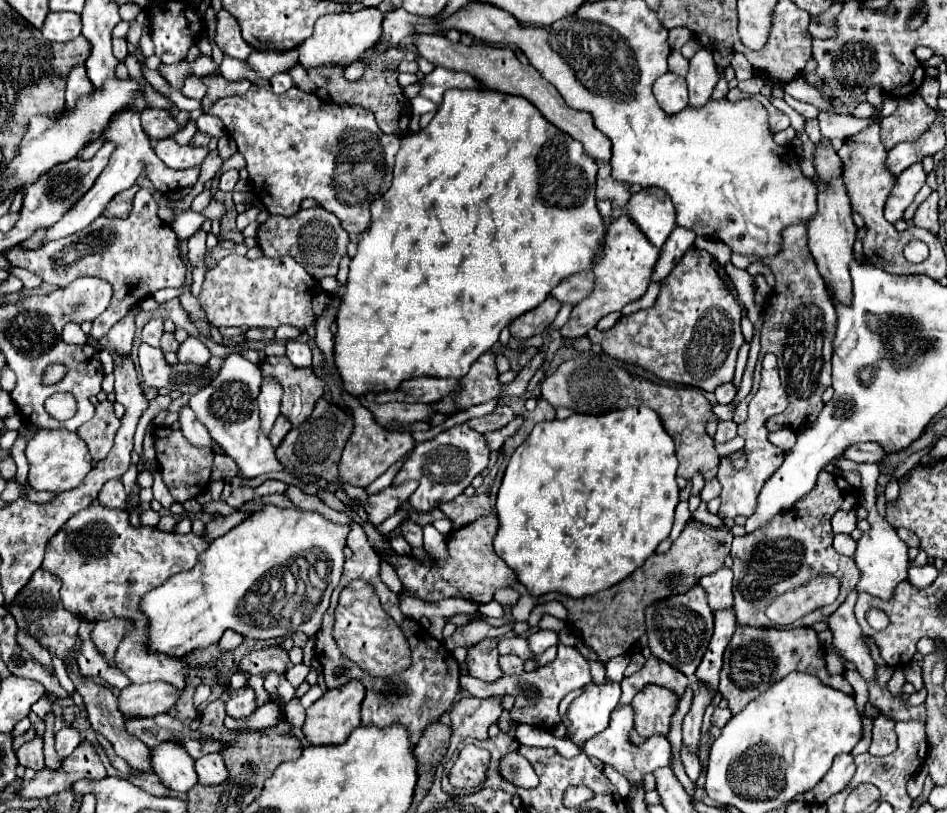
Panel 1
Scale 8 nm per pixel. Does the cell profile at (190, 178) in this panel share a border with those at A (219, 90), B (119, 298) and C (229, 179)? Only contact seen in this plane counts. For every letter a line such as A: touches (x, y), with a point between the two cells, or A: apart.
A: apart
B: touches (75, 232)
C: apart

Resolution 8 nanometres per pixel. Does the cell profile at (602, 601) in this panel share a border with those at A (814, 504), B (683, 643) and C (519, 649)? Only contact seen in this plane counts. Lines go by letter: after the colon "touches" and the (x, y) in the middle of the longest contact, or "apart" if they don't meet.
A: touches (730, 545)
B: touches (659, 600)
C: apart

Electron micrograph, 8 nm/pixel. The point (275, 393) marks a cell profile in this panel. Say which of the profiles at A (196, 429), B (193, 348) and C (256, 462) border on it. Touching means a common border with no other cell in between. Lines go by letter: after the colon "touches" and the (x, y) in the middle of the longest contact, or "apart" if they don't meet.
A: apart
B: apart
C: touches (258, 410)

